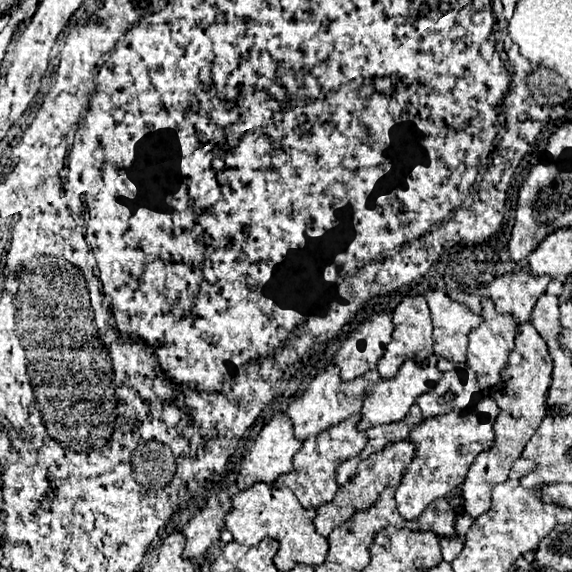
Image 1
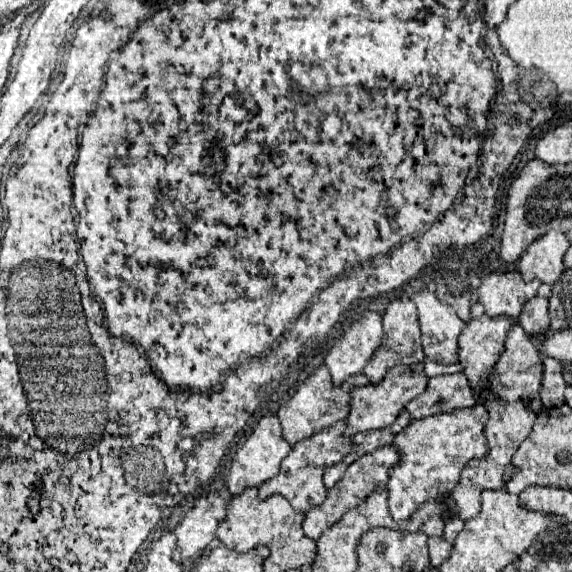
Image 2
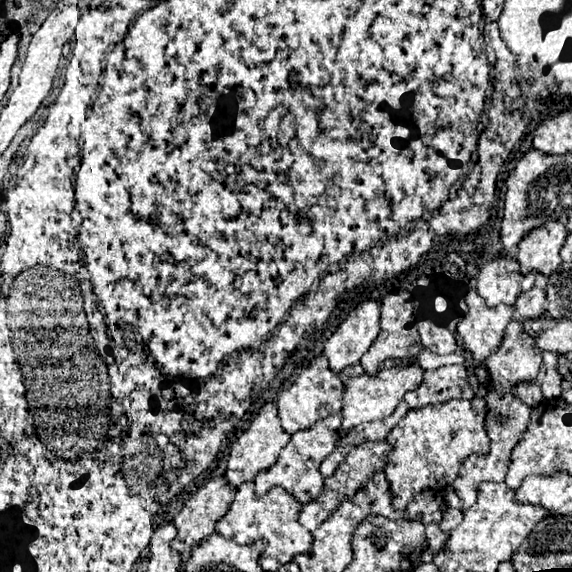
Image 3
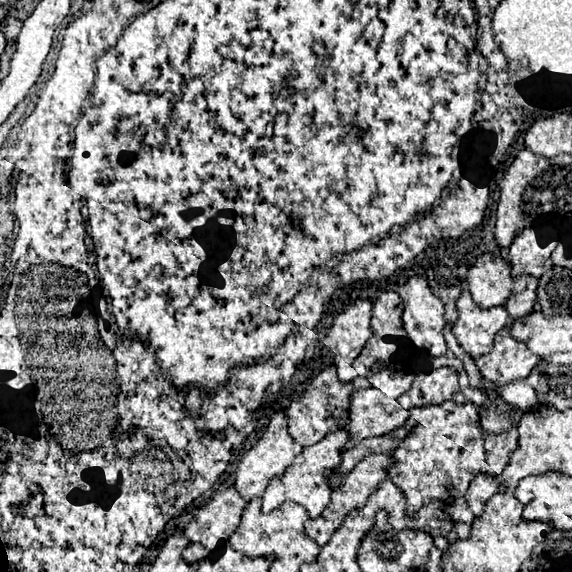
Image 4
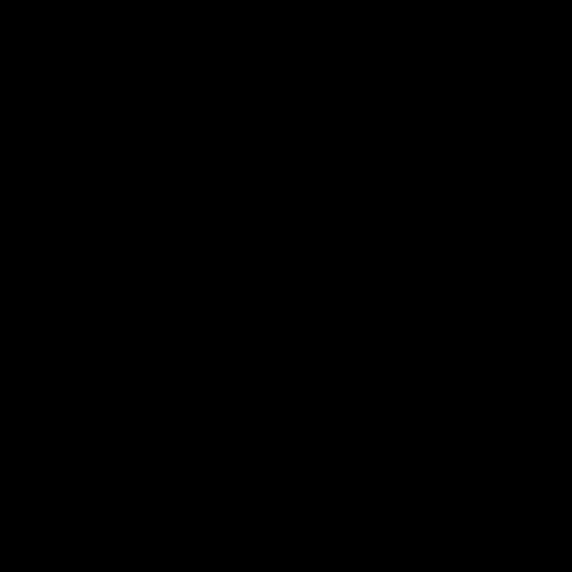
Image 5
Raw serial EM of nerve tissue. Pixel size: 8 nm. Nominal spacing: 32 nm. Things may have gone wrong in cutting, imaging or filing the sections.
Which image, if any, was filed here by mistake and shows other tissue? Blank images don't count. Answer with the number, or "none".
none

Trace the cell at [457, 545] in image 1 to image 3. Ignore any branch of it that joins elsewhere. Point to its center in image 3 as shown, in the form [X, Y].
[437, 539]

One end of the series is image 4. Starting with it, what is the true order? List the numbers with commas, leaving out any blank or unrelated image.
4, 3, 2, 1

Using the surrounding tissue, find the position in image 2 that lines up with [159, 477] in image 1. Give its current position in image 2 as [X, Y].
[149, 482]

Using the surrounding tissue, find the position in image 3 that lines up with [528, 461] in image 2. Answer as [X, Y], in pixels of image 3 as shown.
[527, 453]

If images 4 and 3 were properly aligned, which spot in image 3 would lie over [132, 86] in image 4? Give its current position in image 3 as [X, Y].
[140, 83]

